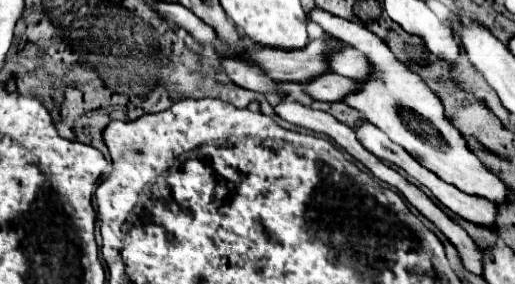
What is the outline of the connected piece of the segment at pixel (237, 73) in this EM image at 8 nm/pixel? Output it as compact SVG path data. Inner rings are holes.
M222 57L220 61L222 61L222 67L226 69L228 77L238 87L264 93L266 99L270 101L270 105L276 103L276 95L282 95L282 91L276 87L276 83L268 75L264 75L258 67L254 67L252 63L238 61L236 57Z

